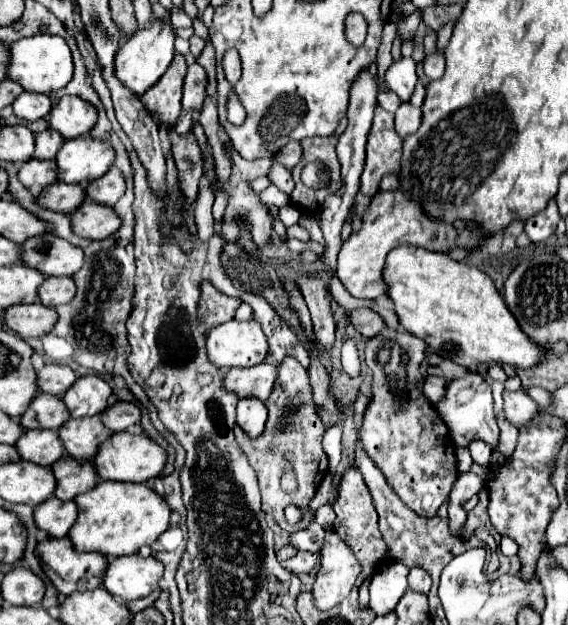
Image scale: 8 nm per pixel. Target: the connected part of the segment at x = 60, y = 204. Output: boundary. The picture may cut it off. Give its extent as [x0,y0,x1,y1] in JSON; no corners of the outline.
[37,181,85,215]

